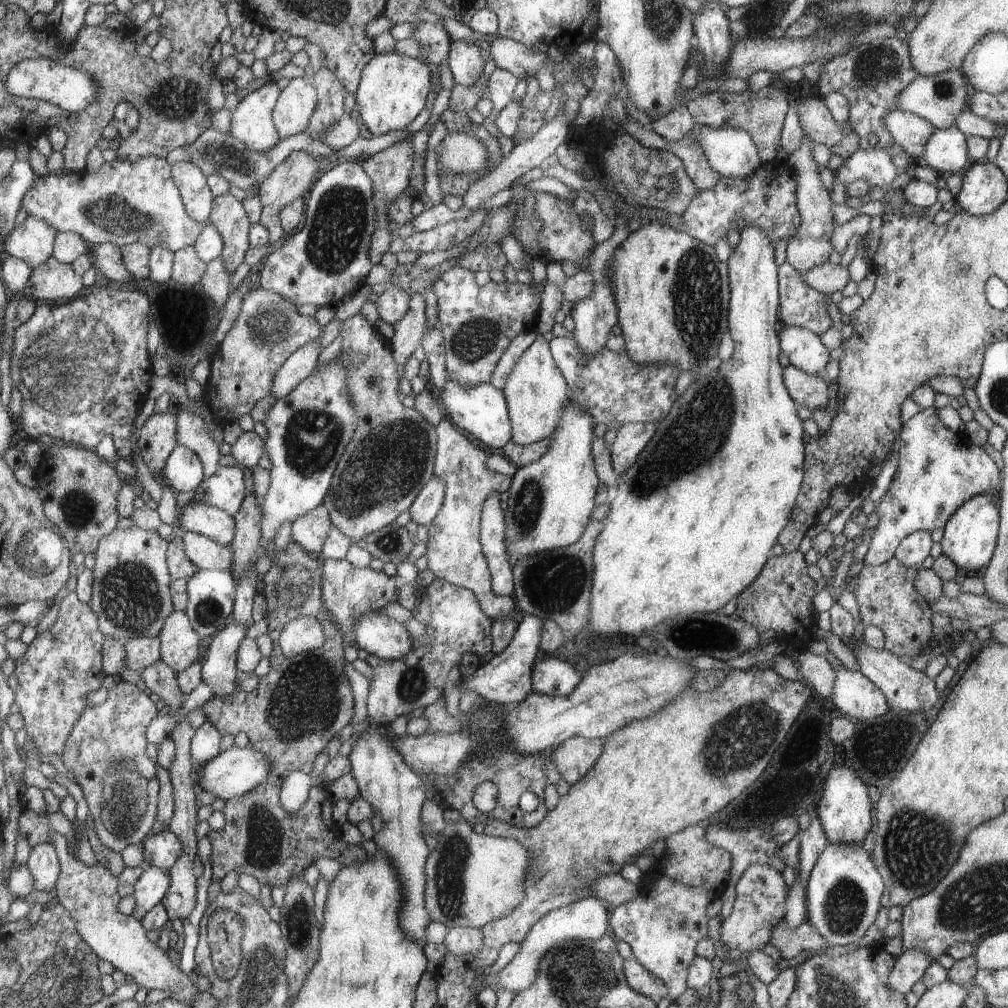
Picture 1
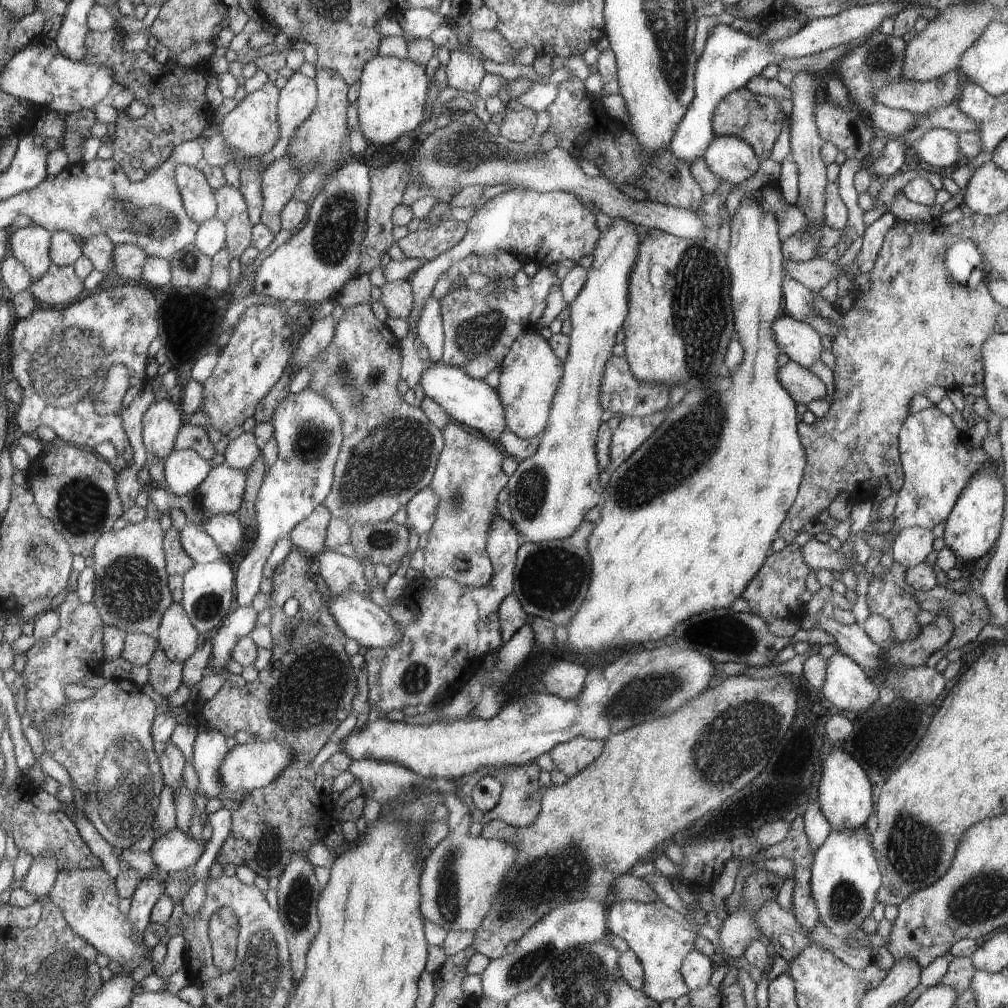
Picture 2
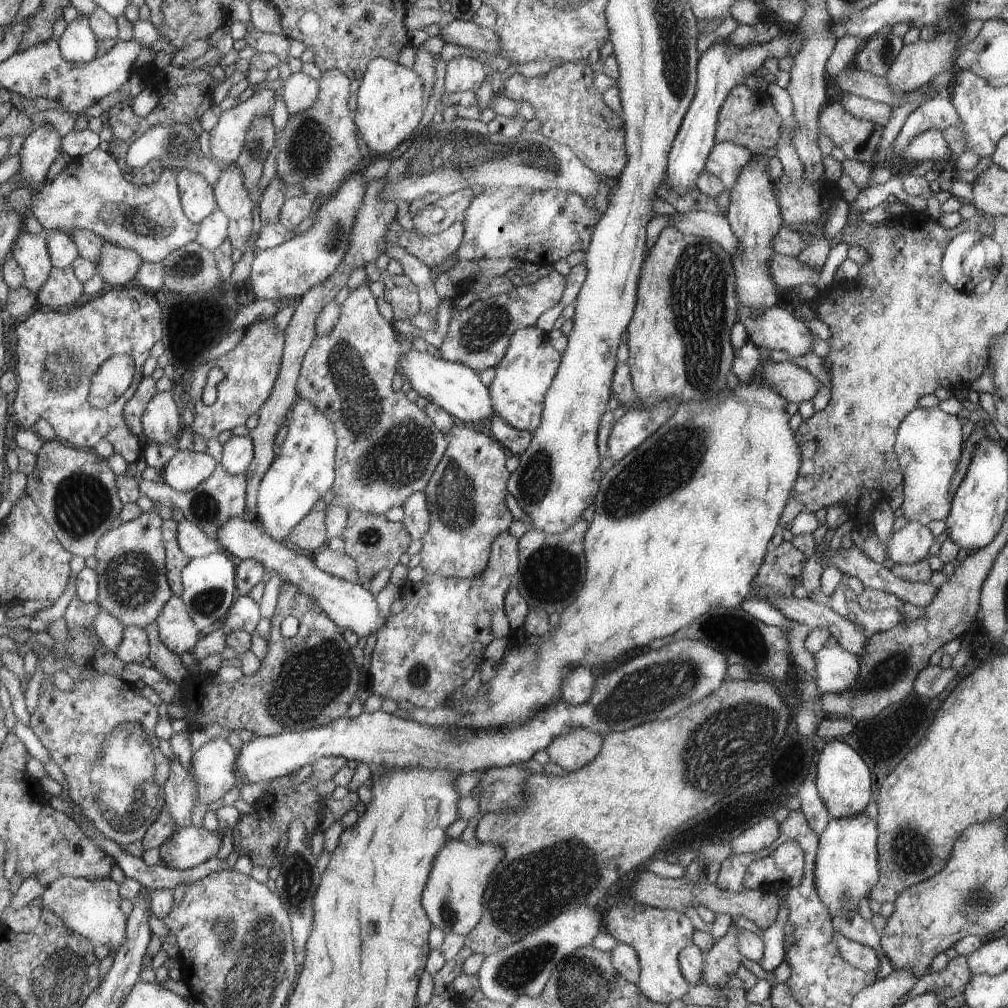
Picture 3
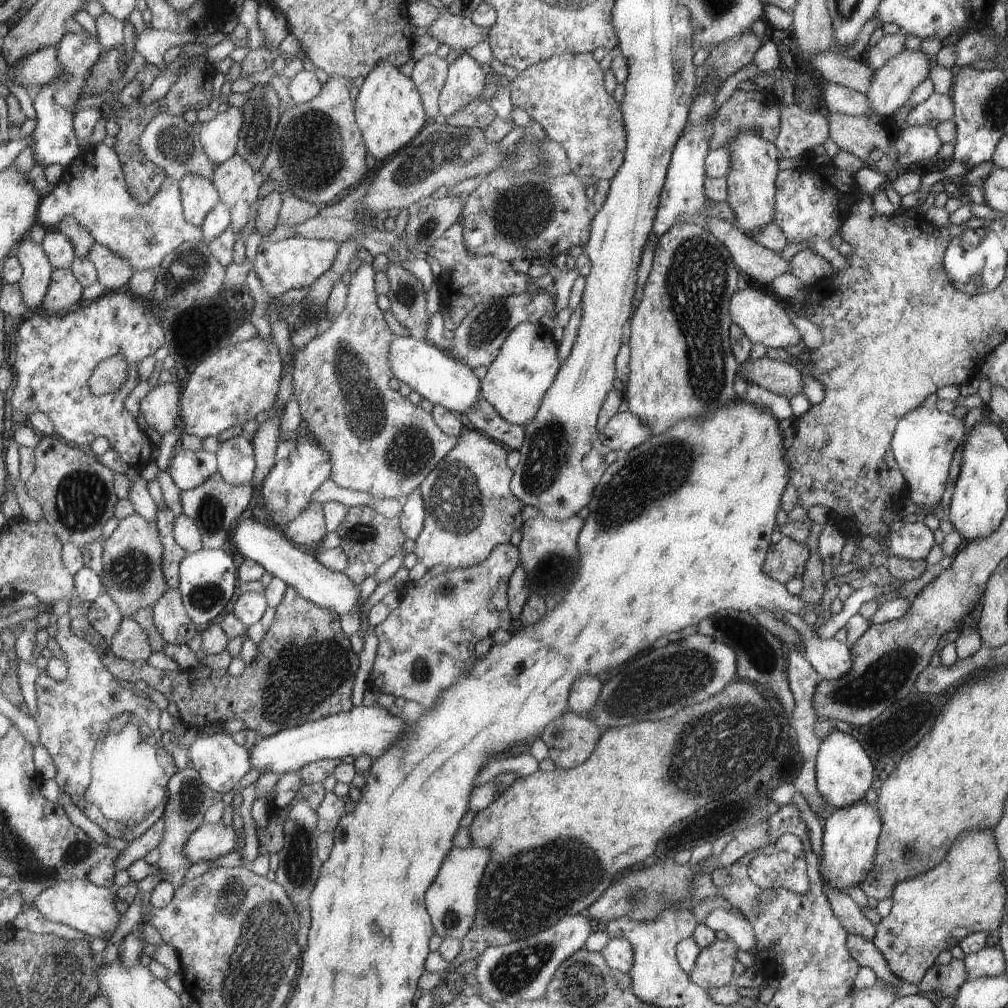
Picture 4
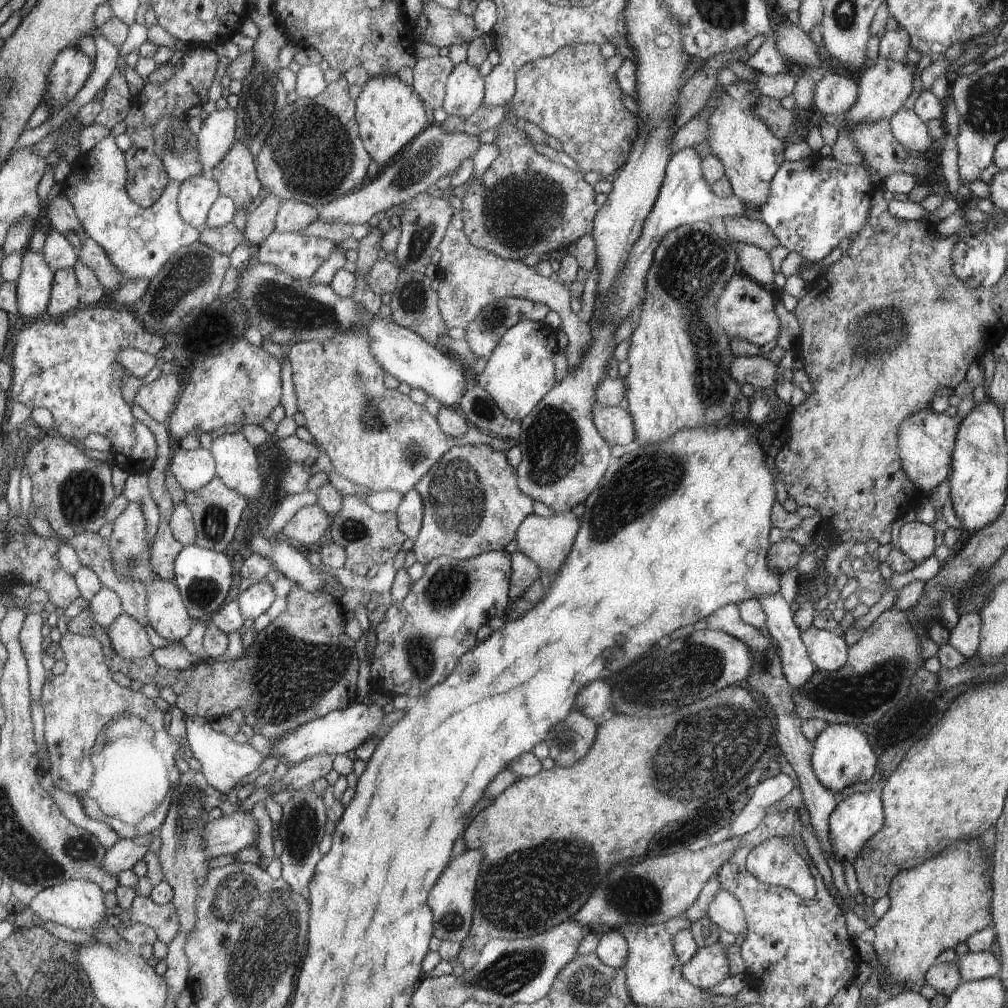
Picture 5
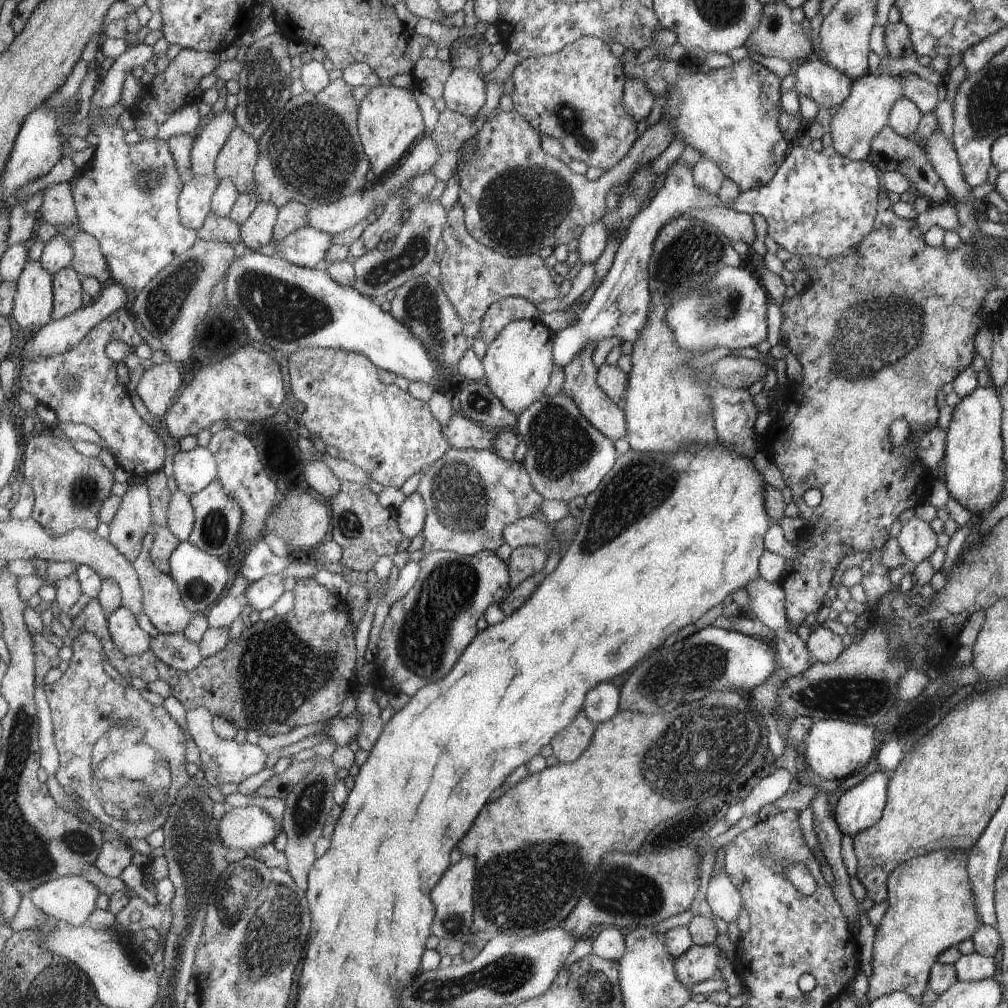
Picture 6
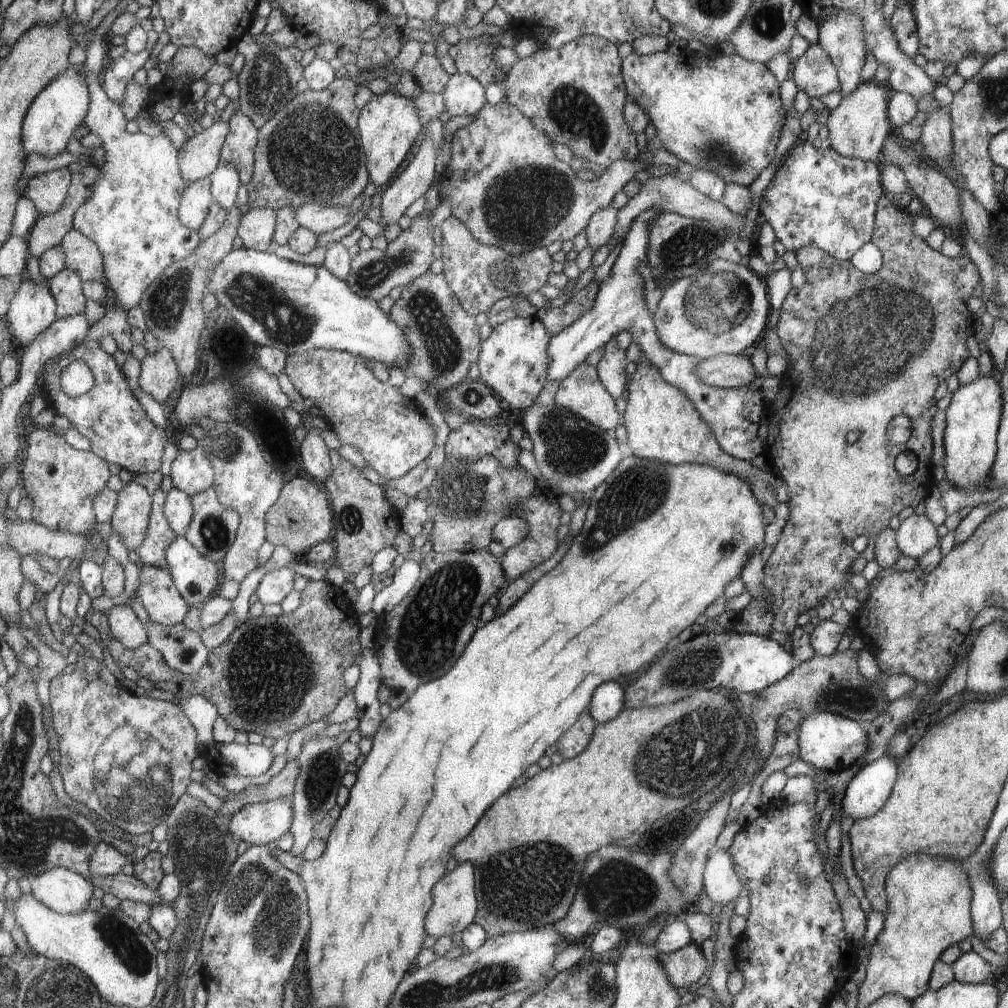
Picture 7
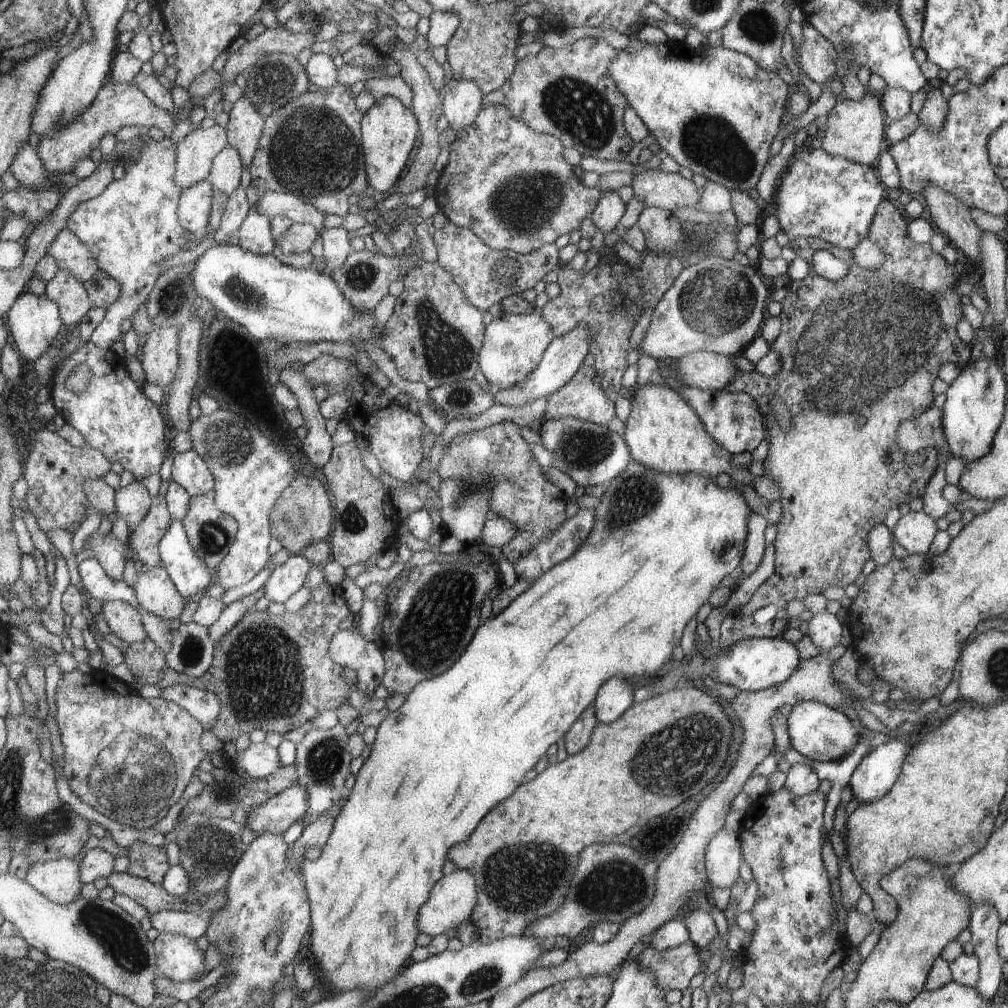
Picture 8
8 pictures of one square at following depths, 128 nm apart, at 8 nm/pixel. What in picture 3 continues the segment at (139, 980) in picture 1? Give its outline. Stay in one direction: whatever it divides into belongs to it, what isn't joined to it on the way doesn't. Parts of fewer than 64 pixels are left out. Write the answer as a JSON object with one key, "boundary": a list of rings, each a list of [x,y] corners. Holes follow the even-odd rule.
{"boundary":[[[60,877],[50,883],[38,900],[40,906],[52,912],[60,924],[64,924],[73,933],[85,936],[96,944],[108,946],[110,952],[116,952],[126,940],[128,921],[120,910],[118,883],[110,877],[87,879],[84,877]]]}

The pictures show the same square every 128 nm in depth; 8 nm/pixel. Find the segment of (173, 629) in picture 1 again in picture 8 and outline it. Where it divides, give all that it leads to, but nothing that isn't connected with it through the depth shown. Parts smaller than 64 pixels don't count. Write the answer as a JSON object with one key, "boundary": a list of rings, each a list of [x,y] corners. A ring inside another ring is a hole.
{"boundary":[[[162,566],[142,567],[132,588],[142,613],[169,620],[180,619],[186,600],[178,593],[168,570]]]}

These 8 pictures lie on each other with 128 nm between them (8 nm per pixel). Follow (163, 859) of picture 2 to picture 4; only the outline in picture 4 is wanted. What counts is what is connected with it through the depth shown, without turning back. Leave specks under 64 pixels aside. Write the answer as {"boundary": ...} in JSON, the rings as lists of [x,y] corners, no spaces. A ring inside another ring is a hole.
{"boundary":[[[223,822],[206,823],[189,836],[184,846],[184,854],[193,864],[212,862],[228,855],[237,846],[238,836],[233,827],[226,827]]]}

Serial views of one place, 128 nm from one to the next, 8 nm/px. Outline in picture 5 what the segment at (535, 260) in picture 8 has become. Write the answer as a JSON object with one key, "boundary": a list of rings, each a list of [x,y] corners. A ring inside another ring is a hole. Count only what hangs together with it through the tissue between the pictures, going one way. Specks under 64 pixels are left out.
{"boundary":[[[460,193],[445,195],[453,206],[455,214],[445,232],[444,238],[438,244],[441,259],[437,265],[437,278],[440,282],[438,296],[441,316],[449,328],[463,328],[469,326],[482,310],[493,302],[493,299],[518,297],[547,304],[550,310],[555,310],[561,316],[560,330],[569,336],[569,344],[565,348],[569,368],[580,367],[581,360],[588,355],[593,344],[593,330],[588,322],[580,320],[578,314],[570,309],[572,296],[567,284],[552,282],[548,278],[536,274],[533,267],[526,266],[522,261],[503,259],[486,249],[474,246],[465,235],[464,220],[461,212],[463,199]],[[595,401],[593,420],[609,444],[630,444],[636,440],[632,414],[622,407],[606,407]]]}

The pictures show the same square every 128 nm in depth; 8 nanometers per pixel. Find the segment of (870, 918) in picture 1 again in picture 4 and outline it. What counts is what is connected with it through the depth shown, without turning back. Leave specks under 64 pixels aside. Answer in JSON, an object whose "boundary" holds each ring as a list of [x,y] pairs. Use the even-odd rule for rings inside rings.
{"boundary":[[[862,800],[836,809],[822,825],[822,876],[825,876],[828,886],[846,893],[851,886],[858,886],[868,879],[873,869],[883,827],[880,812],[874,805]]]}

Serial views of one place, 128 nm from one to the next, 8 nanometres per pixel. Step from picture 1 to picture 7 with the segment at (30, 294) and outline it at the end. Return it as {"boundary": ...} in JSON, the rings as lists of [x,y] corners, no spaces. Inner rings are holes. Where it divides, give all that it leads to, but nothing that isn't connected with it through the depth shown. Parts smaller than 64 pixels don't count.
{"boundary":[[[64,268],[48,280],[57,301],[58,319],[85,312],[88,298],[82,294],[82,280],[77,272]]]}

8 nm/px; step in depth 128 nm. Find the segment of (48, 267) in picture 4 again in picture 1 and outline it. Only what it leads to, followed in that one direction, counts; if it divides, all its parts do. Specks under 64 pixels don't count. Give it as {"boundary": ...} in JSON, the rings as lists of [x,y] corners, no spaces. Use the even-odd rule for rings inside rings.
{"boundary":[[[30,215],[10,233],[5,242],[6,255],[27,262],[32,269],[41,266],[52,258],[56,250],[56,236],[55,228]]]}

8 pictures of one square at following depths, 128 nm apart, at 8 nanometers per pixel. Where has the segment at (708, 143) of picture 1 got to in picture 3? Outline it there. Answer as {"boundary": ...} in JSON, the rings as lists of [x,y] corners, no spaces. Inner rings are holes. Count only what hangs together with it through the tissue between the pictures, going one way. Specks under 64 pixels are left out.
{"boundary":[[[732,141],[717,143],[705,164],[705,170],[717,176],[724,189],[731,190],[742,169],[751,160],[751,152],[745,145]]]}

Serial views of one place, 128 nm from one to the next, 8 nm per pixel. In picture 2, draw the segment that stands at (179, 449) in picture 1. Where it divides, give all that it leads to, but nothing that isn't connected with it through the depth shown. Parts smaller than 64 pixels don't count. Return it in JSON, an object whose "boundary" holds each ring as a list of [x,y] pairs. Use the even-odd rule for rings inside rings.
{"boundary":[[[178,448],[164,462],[164,476],[169,491],[176,496],[196,490],[212,470],[210,462],[194,449]]]}

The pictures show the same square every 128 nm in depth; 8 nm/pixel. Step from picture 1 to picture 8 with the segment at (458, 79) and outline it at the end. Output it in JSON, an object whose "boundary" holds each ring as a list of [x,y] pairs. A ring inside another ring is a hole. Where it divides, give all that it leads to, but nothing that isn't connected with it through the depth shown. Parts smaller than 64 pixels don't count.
{"boundary":[[[450,80],[443,87],[443,114],[456,132],[472,127],[484,107],[484,93],[474,80]]]}

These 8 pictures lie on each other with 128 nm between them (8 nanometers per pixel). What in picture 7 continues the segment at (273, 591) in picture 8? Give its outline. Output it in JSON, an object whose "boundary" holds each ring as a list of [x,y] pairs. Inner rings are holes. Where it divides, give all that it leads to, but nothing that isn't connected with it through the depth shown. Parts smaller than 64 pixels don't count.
{"boundary":[[[292,566],[268,571],[254,593],[263,605],[281,603],[294,588],[294,576],[296,573],[292,570]]]}

